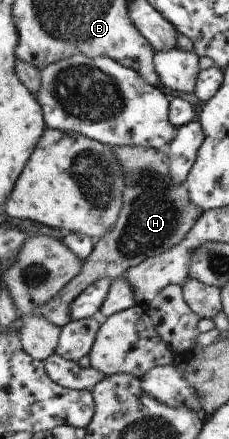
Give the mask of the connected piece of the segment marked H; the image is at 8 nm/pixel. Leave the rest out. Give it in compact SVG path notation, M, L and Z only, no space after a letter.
M142 146L114 147L114 155L118 155L120 165L126 173L126 189L124 189L124 207L120 219L108 235L104 235L95 245L94 252L84 265L82 273L78 275L60 294L50 303L38 309L60 328L71 323L70 309L72 303L80 297L88 287L99 282L104 277L114 280L124 276L132 267L141 265L146 259L157 257L162 253L182 243L196 221L205 211L196 207L190 201L190 193L186 183L172 183L170 177L170 160L166 150L151 149Z

